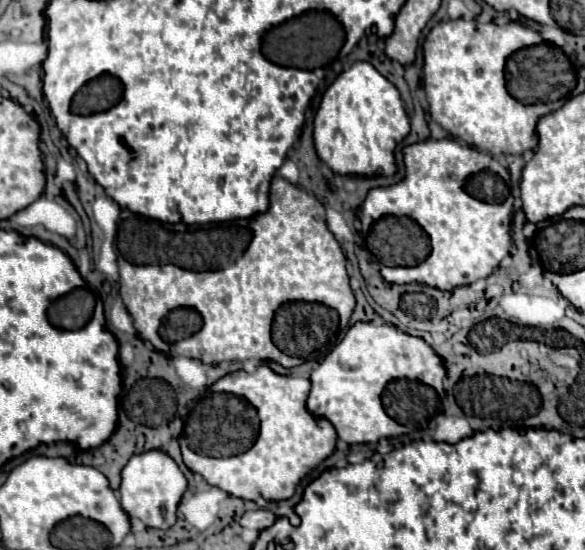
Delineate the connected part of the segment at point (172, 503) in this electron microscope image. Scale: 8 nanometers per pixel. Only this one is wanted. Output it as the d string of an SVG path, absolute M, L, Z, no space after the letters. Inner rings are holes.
M145 451L133 455L121 471L121 507L131 519L141 519L145 525L155 529L169 529L175 523L177 505L187 489L187 479L177 463L163 451Z

